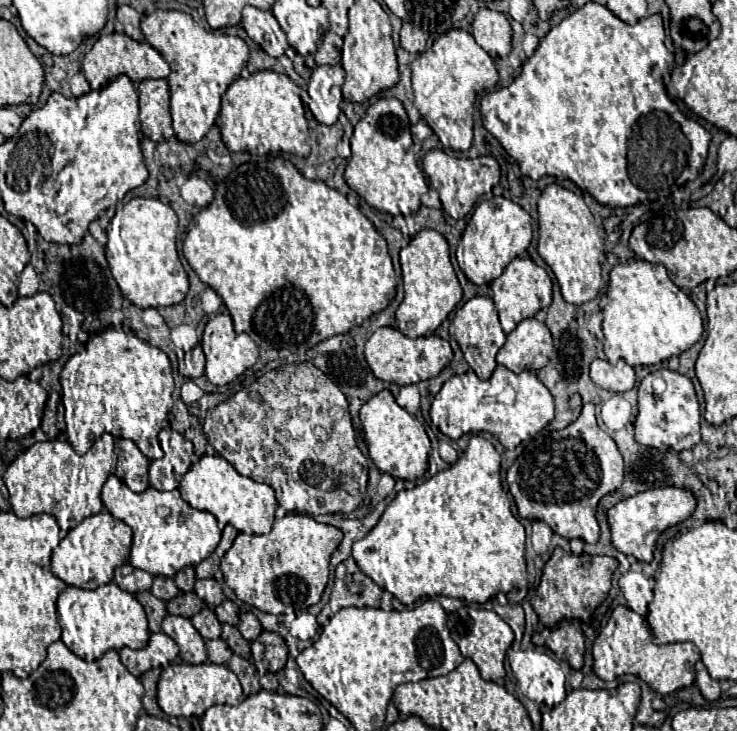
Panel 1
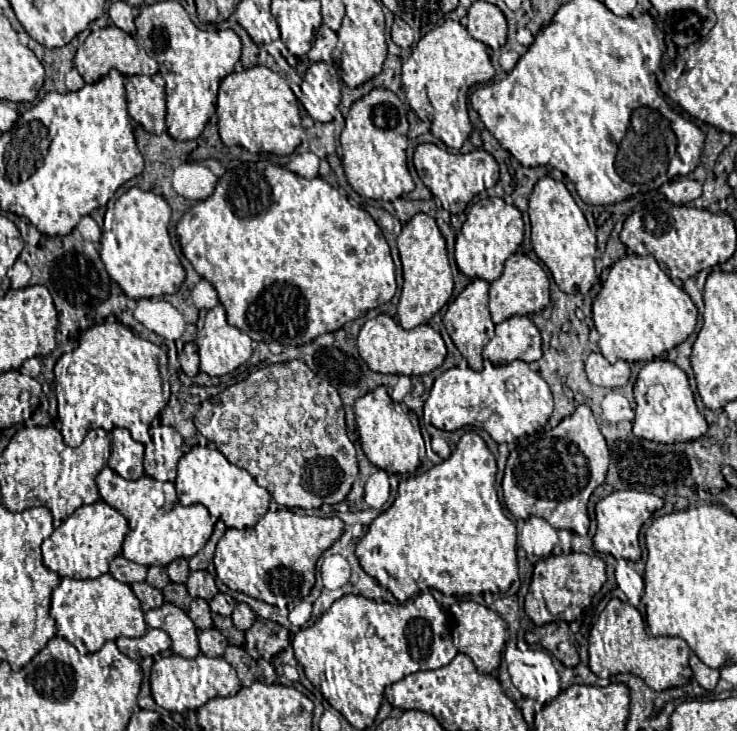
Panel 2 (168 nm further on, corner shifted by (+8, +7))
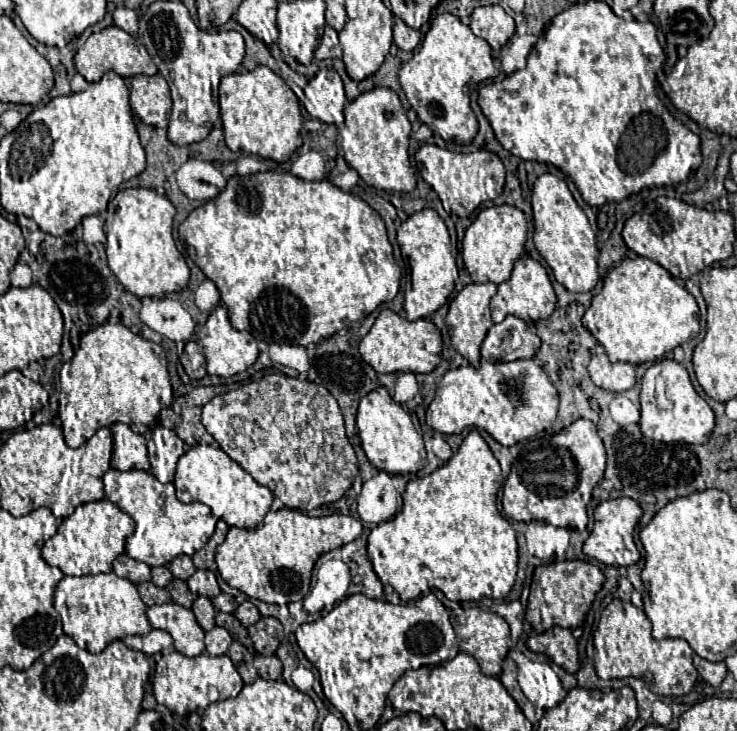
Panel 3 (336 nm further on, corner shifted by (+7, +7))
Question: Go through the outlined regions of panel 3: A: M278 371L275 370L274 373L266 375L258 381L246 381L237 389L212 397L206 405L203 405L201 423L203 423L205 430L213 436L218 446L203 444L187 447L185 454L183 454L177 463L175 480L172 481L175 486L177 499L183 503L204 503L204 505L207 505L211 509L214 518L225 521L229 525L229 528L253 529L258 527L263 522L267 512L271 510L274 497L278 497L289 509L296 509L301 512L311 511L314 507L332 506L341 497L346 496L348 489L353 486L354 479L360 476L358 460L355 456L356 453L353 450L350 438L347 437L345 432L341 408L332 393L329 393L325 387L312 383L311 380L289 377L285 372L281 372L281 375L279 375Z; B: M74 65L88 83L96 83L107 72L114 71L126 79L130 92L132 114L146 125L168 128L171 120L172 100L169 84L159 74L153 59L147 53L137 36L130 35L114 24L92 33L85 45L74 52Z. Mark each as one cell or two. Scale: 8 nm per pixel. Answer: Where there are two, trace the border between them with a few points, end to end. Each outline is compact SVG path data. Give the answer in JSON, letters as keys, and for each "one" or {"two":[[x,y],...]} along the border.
{"A":{"two":[[218,446],[260,484],[266,486],[274,496]]},"B":{"two":[[158,74],[139,73],[126,79]]}}

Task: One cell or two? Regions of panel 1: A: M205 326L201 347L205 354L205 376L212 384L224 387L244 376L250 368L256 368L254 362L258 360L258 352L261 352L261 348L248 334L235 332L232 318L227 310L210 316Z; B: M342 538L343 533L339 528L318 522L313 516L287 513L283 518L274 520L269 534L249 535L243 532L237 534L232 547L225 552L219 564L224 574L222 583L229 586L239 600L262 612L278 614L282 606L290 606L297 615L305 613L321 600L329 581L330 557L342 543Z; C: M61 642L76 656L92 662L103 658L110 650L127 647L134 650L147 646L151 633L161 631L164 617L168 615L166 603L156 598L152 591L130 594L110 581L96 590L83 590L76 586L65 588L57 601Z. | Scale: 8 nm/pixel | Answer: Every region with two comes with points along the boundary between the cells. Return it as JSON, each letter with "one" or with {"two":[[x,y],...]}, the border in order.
{"A":"one","B":"one","C":{"two":[[136,595],[137,601],[143,607],[147,626],[151,632]]}}

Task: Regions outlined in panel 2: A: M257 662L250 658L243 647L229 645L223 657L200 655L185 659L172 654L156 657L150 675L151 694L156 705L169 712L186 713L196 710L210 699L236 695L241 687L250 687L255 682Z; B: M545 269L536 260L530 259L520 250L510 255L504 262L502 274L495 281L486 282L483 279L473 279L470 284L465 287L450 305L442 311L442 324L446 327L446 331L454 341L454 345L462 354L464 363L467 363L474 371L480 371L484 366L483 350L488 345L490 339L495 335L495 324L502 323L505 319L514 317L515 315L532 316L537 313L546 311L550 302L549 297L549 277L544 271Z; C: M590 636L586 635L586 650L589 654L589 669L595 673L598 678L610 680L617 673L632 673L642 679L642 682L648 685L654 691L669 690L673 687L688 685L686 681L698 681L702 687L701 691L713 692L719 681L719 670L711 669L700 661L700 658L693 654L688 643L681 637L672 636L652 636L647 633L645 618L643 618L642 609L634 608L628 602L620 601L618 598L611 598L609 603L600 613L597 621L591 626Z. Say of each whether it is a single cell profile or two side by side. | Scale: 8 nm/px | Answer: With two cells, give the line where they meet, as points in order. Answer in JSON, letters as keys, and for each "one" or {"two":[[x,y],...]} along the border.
{"A":{"two":[[222,658],[235,670],[241,686]]},"B":{"two":[[489,282],[488,310],[494,324]]},"C":{"two":[[693,654],[688,658],[692,680]]}}

